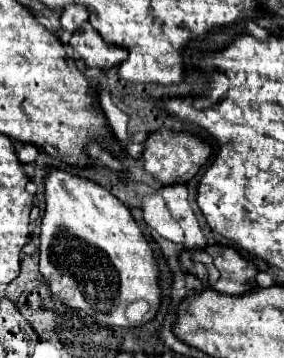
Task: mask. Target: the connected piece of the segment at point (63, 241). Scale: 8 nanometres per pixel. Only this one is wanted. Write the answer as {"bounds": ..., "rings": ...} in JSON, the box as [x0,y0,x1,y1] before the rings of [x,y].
{"bounds":[39,171,161,327],"rings":[[[51,171],[45,177],[45,189],[47,189],[45,191],[47,209],[41,223],[39,271],[47,281],[51,293],[67,307],[85,311],[87,315],[91,315],[101,323],[119,327],[129,327],[125,307],[137,299],[145,299],[151,305],[149,319],[145,319],[145,323],[151,321],[157,315],[161,303],[159,265],[129,209],[107,189],[77,175],[69,175],[67,171]]]}

